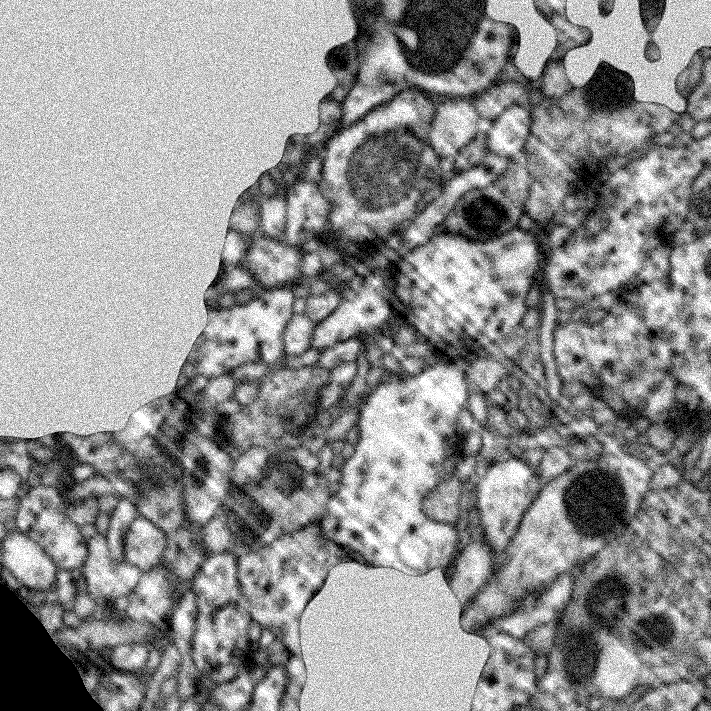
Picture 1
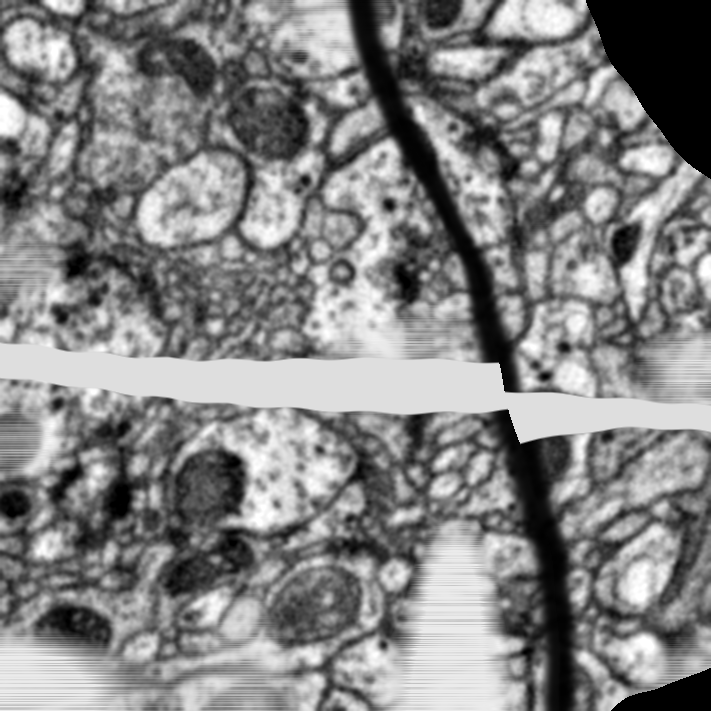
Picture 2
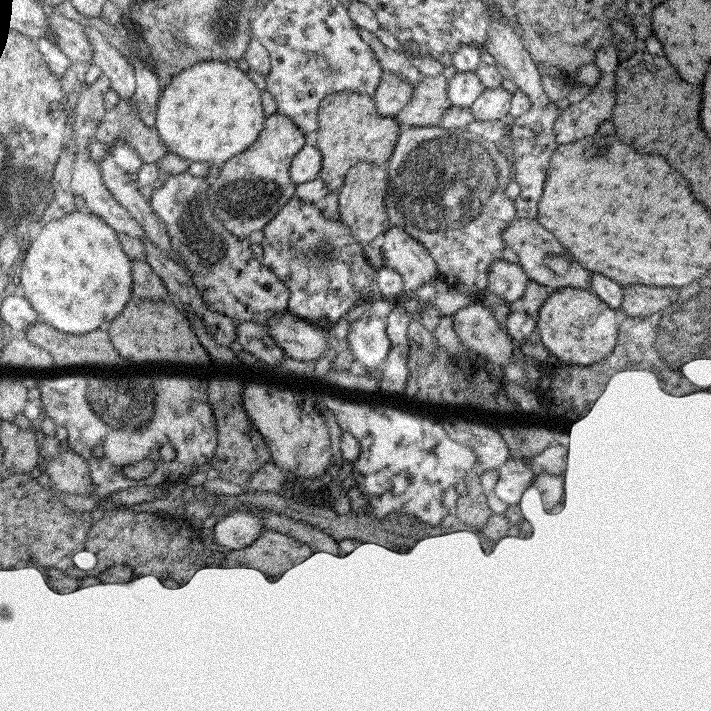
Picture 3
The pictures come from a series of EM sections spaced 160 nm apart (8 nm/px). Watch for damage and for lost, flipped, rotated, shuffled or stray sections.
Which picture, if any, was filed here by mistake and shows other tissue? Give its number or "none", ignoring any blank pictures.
3

